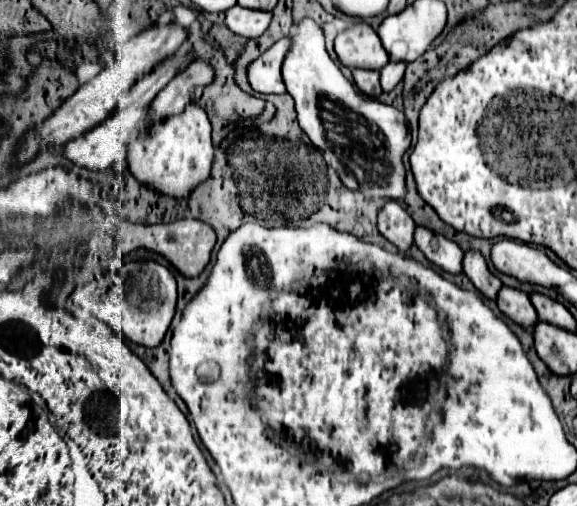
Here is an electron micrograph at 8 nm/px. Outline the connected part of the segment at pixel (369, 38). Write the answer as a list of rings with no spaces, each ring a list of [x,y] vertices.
[[[356,22],[334,40],[338,60],[348,68],[380,70],[388,64],[388,52],[384,50],[378,34],[366,22]]]

